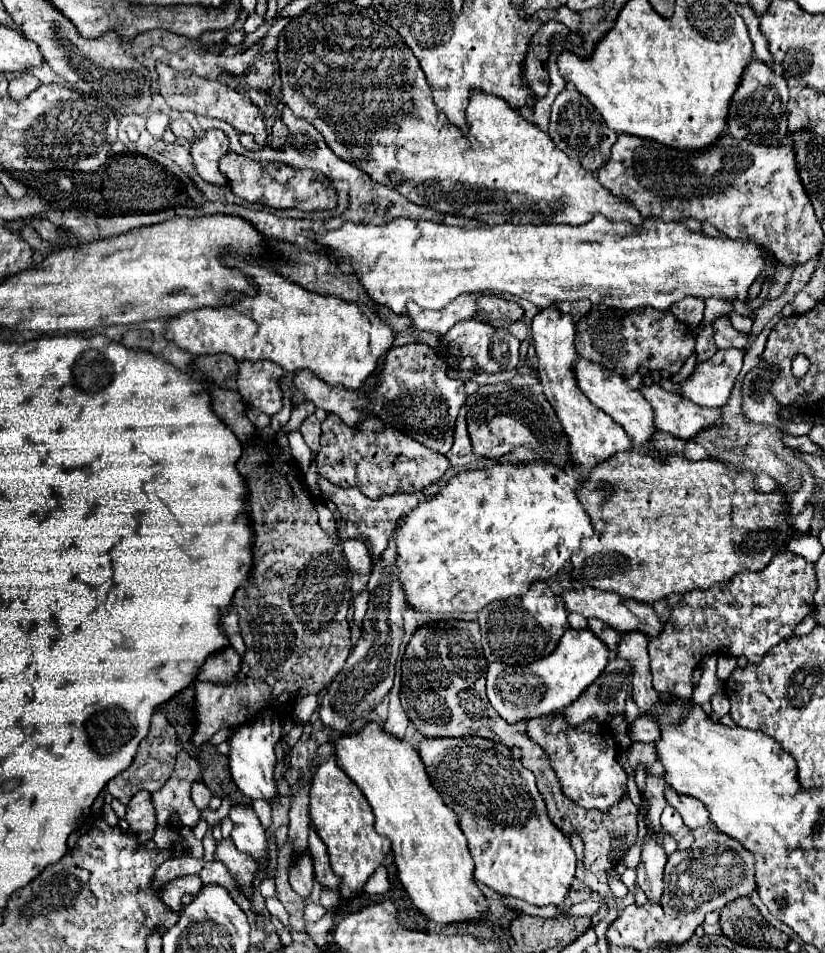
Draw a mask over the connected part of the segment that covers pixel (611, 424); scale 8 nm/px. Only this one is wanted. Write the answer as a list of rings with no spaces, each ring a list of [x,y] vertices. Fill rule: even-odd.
[[[545,308],[533,318],[533,344],[539,356],[539,378],[543,382],[545,396],[553,410],[557,412],[557,418],[567,432],[569,438],[569,452],[571,452],[571,470],[579,472],[577,484],[583,484],[587,480],[587,474],[603,460],[607,460],[611,454],[625,450],[625,446],[633,446],[631,436],[605,412],[599,408],[593,408],[593,402],[589,402],[587,396],[581,396],[577,392],[577,384],[573,384],[573,376],[569,376],[569,364],[577,360],[577,352],[573,346],[575,340],[575,324],[571,316],[565,316],[557,312],[557,308]]]

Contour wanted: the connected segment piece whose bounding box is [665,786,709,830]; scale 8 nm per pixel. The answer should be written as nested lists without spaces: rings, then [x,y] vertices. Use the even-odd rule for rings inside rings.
[[[667,786],[665,788],[665,800],[669,804],[673,804],[673,808],[677,808],[677,812],[681,814],[687,828],[691,828],[691,830],[703,828],[709,822],[709,812],[707,812],[705,804],[701,804],[697,798],[677,794]]]

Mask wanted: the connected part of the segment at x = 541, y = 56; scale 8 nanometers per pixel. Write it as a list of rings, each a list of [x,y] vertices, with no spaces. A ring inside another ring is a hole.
[[[547,20],[529,40],[527,46],[527,54],[523,60],[523,84],[537,96],[545,96],[547,88],[549,88],[549,74],[547,74],[547,44],[551,40],[553,34],[563,34],[565,38],[569,38],[571,42],[579,44],[579,36],[569,32],[563,24],[555,22],[555,20]]]

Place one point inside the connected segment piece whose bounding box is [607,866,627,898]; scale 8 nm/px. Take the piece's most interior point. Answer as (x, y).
(617, 887)

